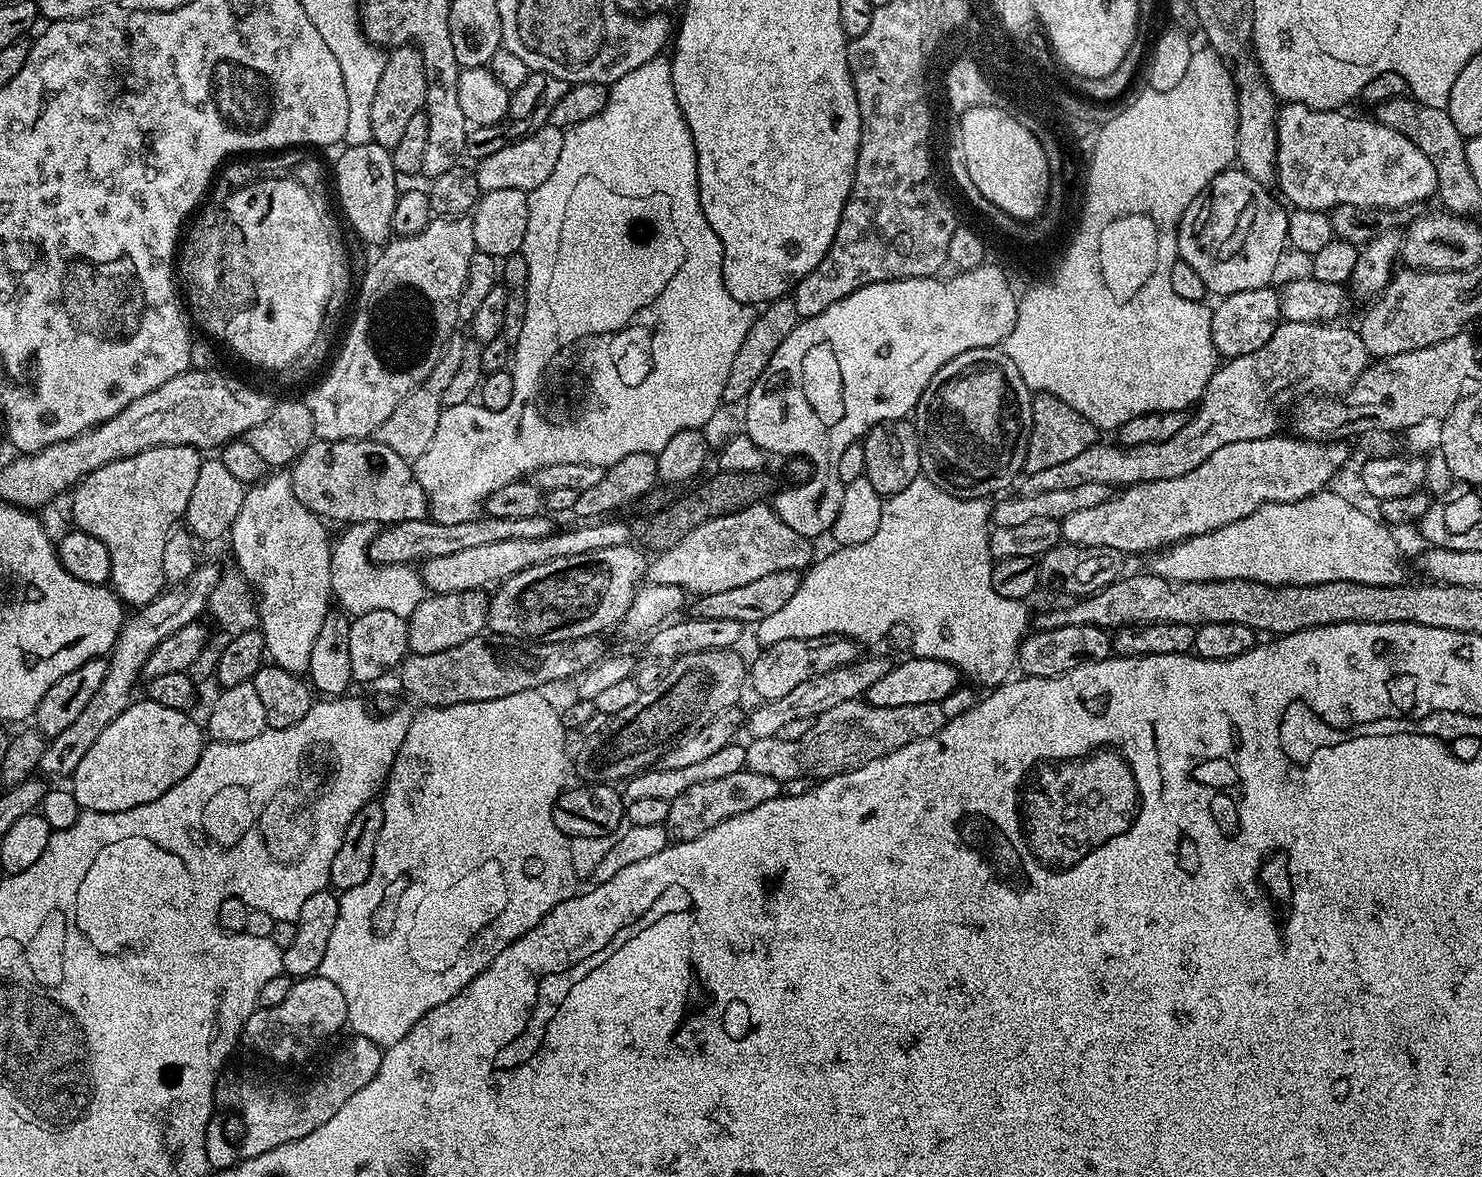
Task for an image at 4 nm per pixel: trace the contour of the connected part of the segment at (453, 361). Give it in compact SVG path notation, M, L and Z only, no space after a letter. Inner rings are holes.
M453 338L449 340L440 360L434 366L434 370L430 370L428 377L400 403L398 410L394 410L394 414L390 414L390 418L386 418L386 422L382 422L382 426L378 426L378 430L374 434L376 442L384 443L391 450L396 450L398 454L407 458L415 458L427 450L438 430L440 413L445 409L442 393L446 391L446 385L453 380L458 365L462 363L464 346L465 341L463 339Z

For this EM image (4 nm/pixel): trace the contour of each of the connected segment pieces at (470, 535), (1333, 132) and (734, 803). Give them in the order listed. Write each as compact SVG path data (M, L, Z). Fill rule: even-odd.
M539 514L528 518L498 518L484 516L466 522L443 524L427 518L420 521L404 521L401 524L387 525L376 535L369 555L378 564L415 565L430 558L442 558L446 554L458 554L458 550L470 550L474 546L483 546L489 542L502 542L508 538L546 538L554 532L553 517Z
M1285 103L1279 109L1276 118L1276 184L1280 188L1279 195L1292 208L1319 212L1328 212L1339 204L1349 204L1361 210L1410 208L1437 195L1434 166L1430 166L1430 158L1426 158L1410 138L1375 119L1351 120L1344 114L1340 110L1319 112L1305 104Z
M745 767L738 774L730 774L714 782L698 782L690 786L690 790L678 794L678 798L669 800L663 826L669 841L693 840L718 826L718 822L726 822L726 818L734 818L734 814L746 814L746 810L754 810L754 806L762 806L762 802L770 802L781 794L781 781L770 778L770 774L754 774Z

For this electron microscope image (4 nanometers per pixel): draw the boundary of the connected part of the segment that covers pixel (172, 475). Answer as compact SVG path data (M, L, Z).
M154 446L89 472L75 485L71 493L72 524L79 531L98 538L98 542L110 550L110 587L125 605L143 606L165 591L162 553L166 547L166 538L184 520L184 511L190 502L190 493L194 491L201 463L202 452L199 448Z

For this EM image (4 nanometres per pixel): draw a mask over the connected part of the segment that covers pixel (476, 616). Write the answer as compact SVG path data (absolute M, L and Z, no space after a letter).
M480 590L425 595L418 610L407 617L409 649L418 654L438 654L438 650L450 650L450 646L481 635L488 628L488 601L489 597Z

